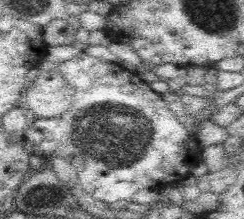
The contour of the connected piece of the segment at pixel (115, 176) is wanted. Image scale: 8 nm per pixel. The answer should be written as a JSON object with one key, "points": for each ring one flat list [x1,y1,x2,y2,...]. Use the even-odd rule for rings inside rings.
{"points":[[85,52,63,61,57,71,67,82,75,85,75,104,57,118,31,118,23,137,27,145,39,145,46,159,57,155,71,163,77,170,79,185,86,193,101,201,120,202,131,199,141,189,169,188,191,176,191,170,198,163,197,157,201,153,199,142,188,141,193,132,187,131,169,110,162,94,152,91,135,71,101,61]]}

